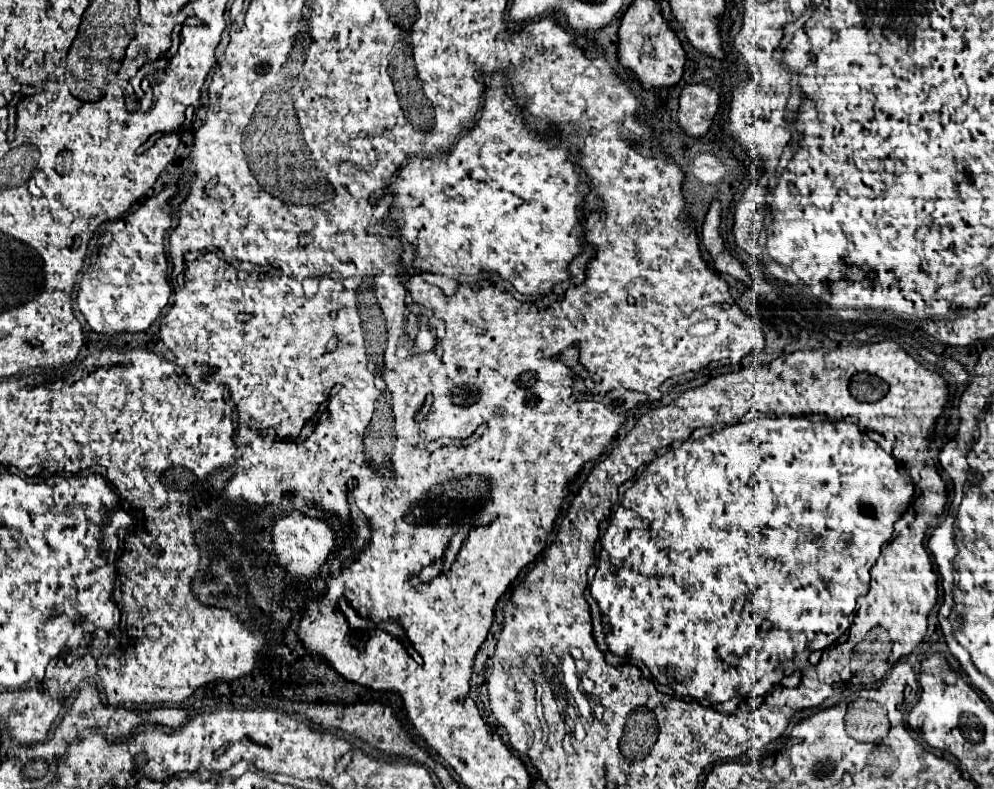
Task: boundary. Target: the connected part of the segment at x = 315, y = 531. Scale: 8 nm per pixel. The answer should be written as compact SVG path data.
M293 511L289 517L275 519L273 545L277 553L277 563L287 573L289 579L311 581L319 573L319 567L327 561L327 555L335 545L335 533L327 523L305 517L299 511Z

